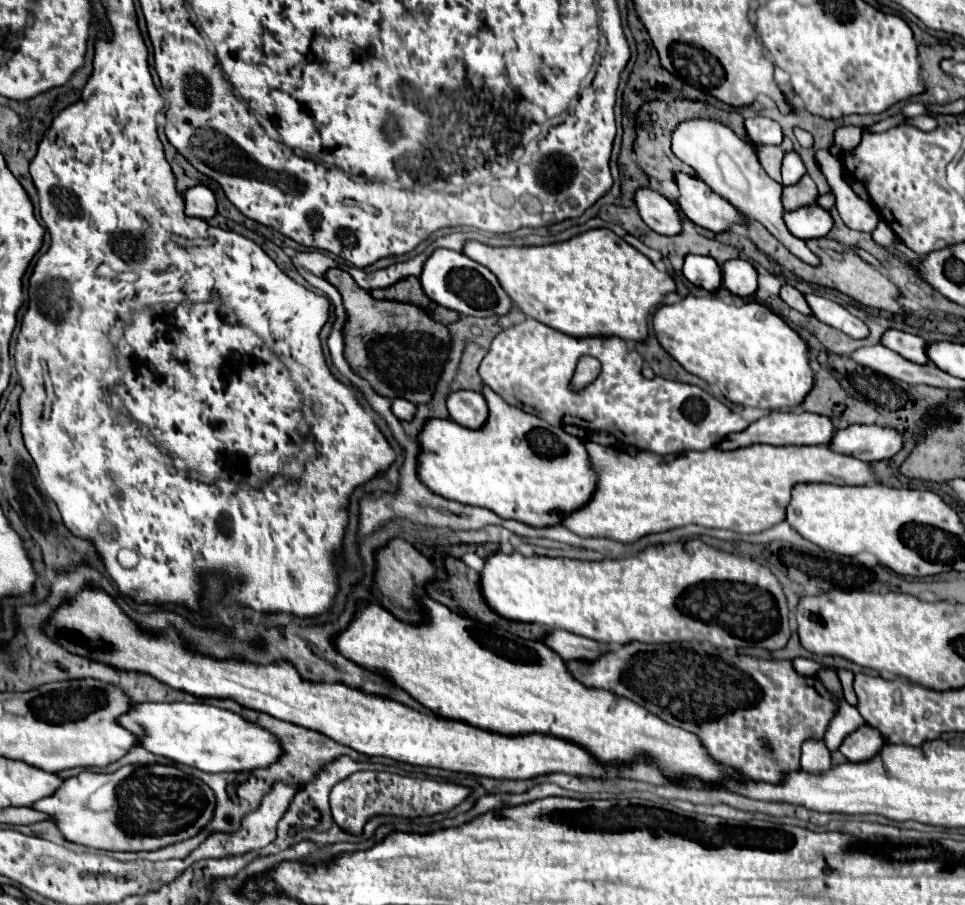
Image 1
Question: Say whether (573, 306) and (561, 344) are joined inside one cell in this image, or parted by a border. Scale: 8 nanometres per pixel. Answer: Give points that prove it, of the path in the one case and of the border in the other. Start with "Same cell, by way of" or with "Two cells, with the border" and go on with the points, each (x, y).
Two cells, with the border (527, 317), (533, 317), (540, 321), (540, 323), (544, 323), (544, 325), (560, 331), (560, 333), (570, 335), (570, 337), (618, 336), (631, 344)

